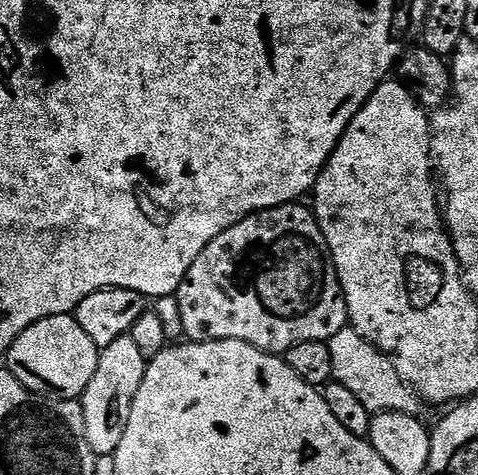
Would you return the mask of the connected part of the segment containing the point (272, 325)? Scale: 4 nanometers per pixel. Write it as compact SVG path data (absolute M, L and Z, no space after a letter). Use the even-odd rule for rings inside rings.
M297 201L247 215L230 229L218 233L218 237L198 253L198 261L190 265L190 273L186 273L174 296L174 302L180 306L180 323L191 342L237 339L283 356L294 349L294 345L302 345L302 341L327 343L349 326L348 298L344 296L336 263L315 210L304 205Z

